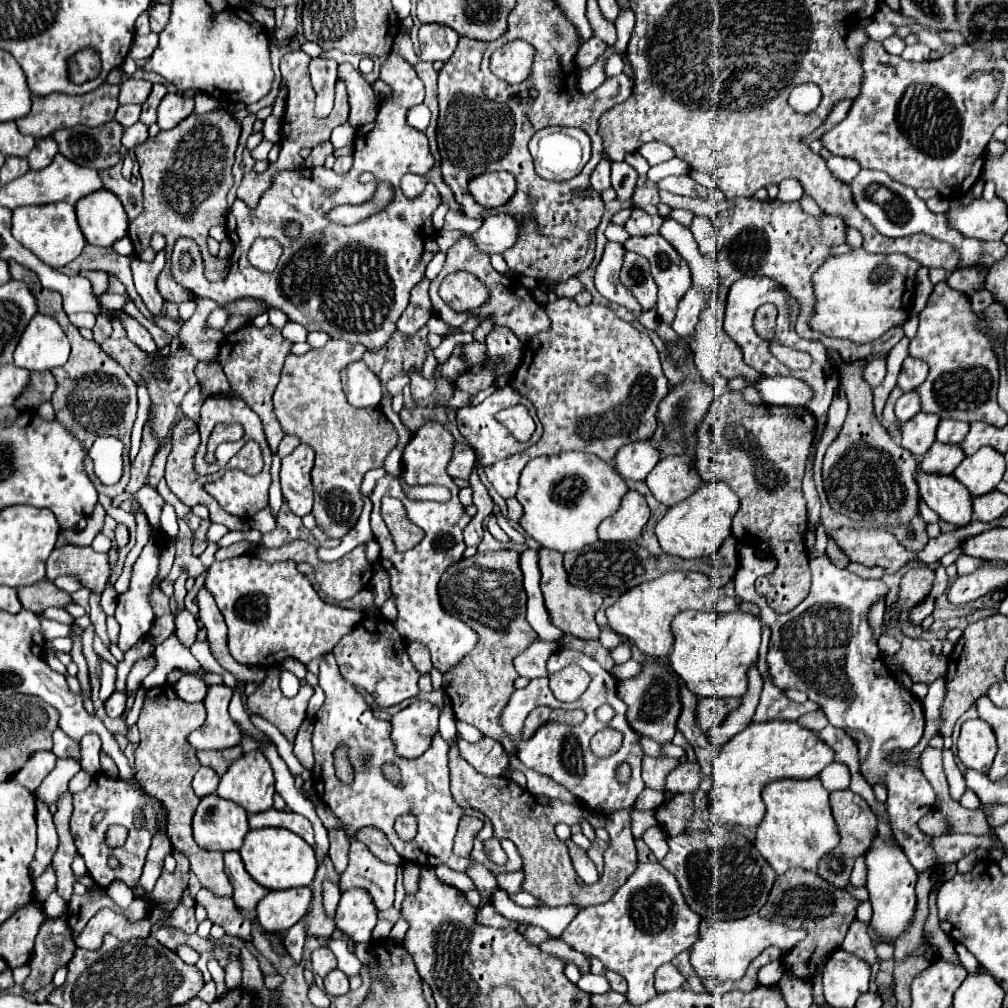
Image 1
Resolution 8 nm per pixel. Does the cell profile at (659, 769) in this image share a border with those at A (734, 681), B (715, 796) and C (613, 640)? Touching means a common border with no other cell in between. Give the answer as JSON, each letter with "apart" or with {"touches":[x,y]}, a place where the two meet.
{"A":"apart","B":"apart","C":"apart"}

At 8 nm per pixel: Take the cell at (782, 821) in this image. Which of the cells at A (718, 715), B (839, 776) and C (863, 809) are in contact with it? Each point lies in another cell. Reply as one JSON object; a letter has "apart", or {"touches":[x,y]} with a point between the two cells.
{"A":"apart","B":{"touches":[823,784]},"C":{"touches":[838,832]}}

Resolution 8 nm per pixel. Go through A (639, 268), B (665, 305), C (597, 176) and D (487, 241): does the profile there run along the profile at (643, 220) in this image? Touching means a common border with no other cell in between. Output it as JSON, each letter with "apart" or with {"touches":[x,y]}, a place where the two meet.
{"A":"apart","B":{"touches":[644,235]},"C":"apart","D":"apart"}

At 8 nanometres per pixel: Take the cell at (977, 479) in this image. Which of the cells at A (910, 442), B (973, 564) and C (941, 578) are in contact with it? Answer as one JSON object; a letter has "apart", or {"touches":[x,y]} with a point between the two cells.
{"A":"apart","B":"apart","C":"apart"}

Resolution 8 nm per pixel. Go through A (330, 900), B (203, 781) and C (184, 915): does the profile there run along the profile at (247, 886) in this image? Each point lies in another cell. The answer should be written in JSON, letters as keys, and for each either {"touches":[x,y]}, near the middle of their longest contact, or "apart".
{"A":"apart","B":"apart","C":"apart"}

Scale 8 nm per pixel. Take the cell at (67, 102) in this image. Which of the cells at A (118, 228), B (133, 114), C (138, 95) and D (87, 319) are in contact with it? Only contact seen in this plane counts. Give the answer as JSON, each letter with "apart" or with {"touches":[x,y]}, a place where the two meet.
{"A":"apart","B":{"touches":[115,111]},"C":{"touches":[118,95]},"D":"apart"}

